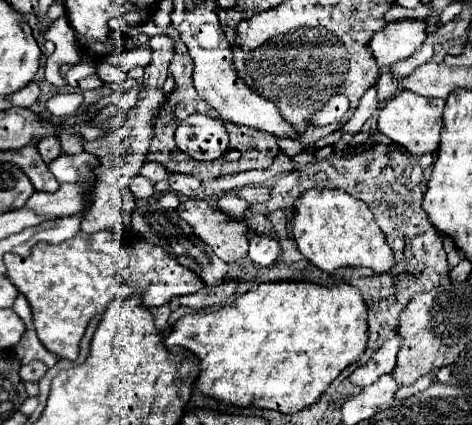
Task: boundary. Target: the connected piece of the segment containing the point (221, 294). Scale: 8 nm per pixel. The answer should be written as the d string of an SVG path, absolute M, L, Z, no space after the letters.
M225 280L217 286L203 286L199 292L177 298L175 306L187 306L187 308L205 308L205 306L221 306L225 300L229 300L237 290L235 280Z

